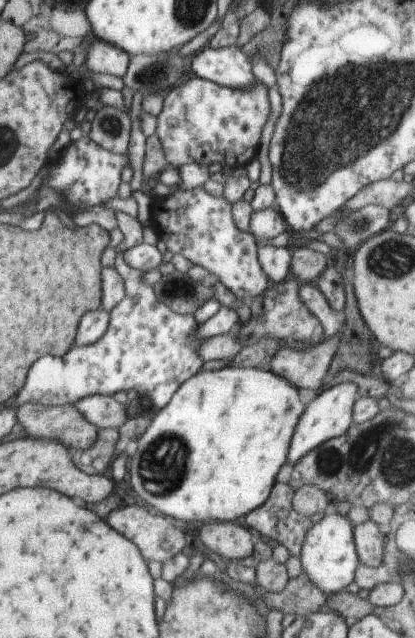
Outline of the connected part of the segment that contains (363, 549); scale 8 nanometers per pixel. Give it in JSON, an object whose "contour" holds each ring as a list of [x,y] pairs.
{"contour":[[[369,519],[354,527],[354,543],[358,559],[369,568],[382,564],[386,535],[379,531],[378,524]]]}

